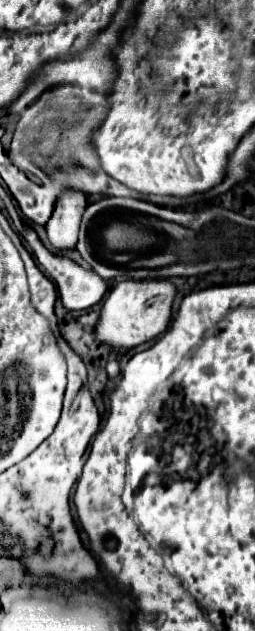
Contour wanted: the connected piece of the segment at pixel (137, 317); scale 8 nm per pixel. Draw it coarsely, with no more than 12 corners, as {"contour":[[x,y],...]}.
{"contour":[[124,280],[96,336],[114,354],[162,334],[176,286]]}

